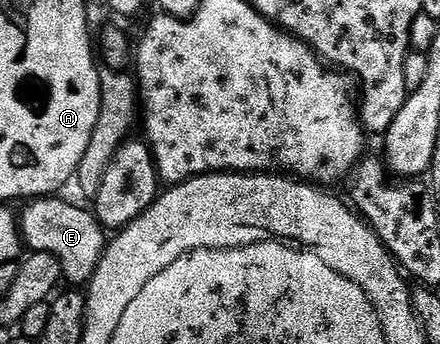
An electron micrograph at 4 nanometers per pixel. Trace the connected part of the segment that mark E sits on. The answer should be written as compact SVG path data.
M50 195L30 200L26 204L29 206L19 213L21 239L26 250L34 253L49 252L57 258L62 267L62 278L73 284L70 286L81 287L92 279L101 262L107 244L107 233L88 208L80 209L63 198L61 195Z

